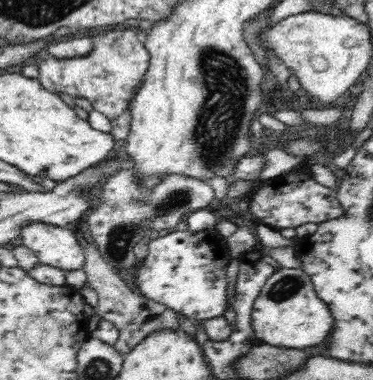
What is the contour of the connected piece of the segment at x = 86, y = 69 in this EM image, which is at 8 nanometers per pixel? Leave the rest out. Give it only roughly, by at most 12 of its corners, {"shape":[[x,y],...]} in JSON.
{"shape":[[113,27],[86,56],[39,55],[48,91],[108,120],[130,108],[150,64],[142,33]]}

